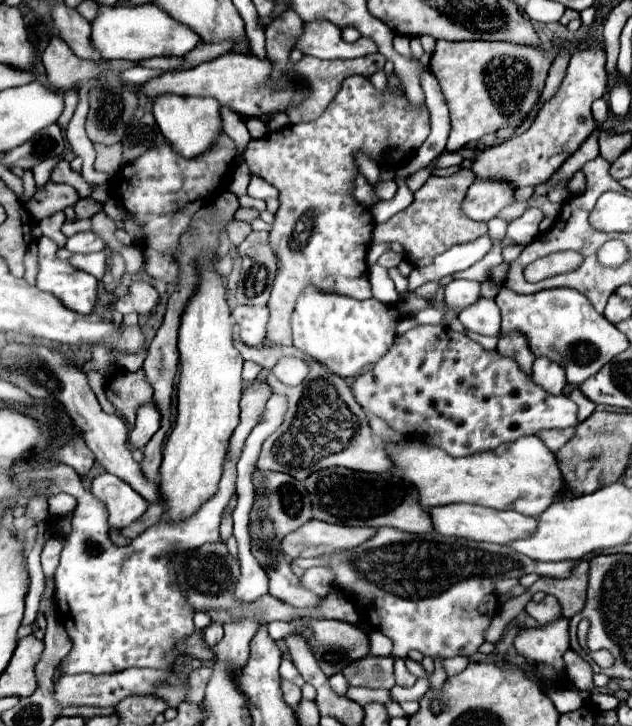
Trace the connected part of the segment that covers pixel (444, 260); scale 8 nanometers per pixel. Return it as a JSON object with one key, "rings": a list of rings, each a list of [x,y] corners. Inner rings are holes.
{"rings":[[[489,236],[449,248],[441,256],[435,256],[431,264],[413,268],[413,272],[409,274],[409,292],[417,290],[419,286],[423,286],[427,282],[435,282],[435,280],[441,280],[441,278],[451,276],[455,272],[467,270],[469,266],[479,262],[489,252],[489,248],[491,248]]]}

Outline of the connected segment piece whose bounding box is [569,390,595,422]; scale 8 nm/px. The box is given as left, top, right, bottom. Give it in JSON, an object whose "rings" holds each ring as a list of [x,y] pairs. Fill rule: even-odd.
{"rings":[[[573,390],[569,398],[579,406],[579,410],[577,410],[577,420],[579,420],[579,422],[583,422],[585,418],[589,418],[589,416],[591,416],[591,412],[595,410],[595,404],[593,404],[591,400],[585,400],[585,398],[581,396],[581,392],[579,392],[579,390]]]}

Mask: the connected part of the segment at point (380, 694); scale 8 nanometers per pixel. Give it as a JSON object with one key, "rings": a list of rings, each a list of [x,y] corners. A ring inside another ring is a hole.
{"rings":[[[349,686],[347,694],[345,694],[349,700],[357,702],[357,704],[367,704],[367,702],[389,702],[389,692],[387,690],[367,690],[367,688],[357,688],[357,686]]]}

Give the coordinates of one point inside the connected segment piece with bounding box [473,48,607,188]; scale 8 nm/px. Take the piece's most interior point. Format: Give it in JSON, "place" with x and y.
{"place":[565,122]}

